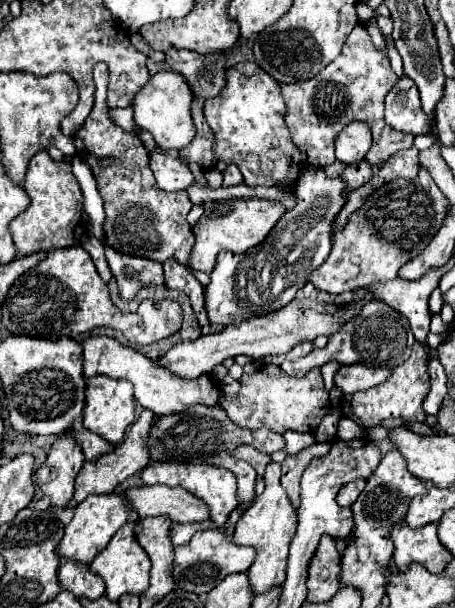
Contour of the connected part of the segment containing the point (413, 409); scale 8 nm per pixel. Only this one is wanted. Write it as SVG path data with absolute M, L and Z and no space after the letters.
M415 342L411 358L403 362L397 370L391 370L391 376L389 380L385 380L385 384L379 384L371 390L355 392L351 400L341 402L341 412L361 428L373 428L385 418L405 418L411 422L425 422L425 412L421 408L421 402L423 402L423 396L429 392L429 386L431 386L429 380L431 376L427 372L425 346L421 342Z

